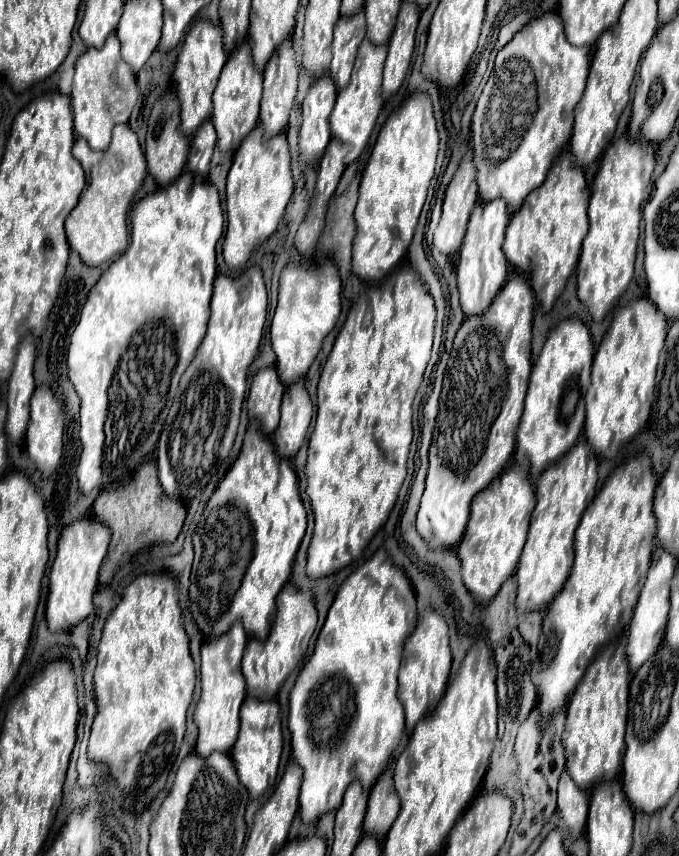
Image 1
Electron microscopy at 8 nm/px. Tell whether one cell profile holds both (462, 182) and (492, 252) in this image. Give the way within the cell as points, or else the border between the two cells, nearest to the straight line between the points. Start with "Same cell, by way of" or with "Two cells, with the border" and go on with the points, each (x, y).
Two cells, with the border (457, 256), (460, 251), (460, 248), (462, 247), (464, 236), (467, 232), (470, 216), (474, 211), (475, 205), (480, 200)

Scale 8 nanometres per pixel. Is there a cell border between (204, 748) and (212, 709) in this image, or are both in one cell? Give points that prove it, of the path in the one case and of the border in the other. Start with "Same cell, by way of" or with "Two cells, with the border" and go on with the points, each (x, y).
Same cell, by way of (210, 742)

